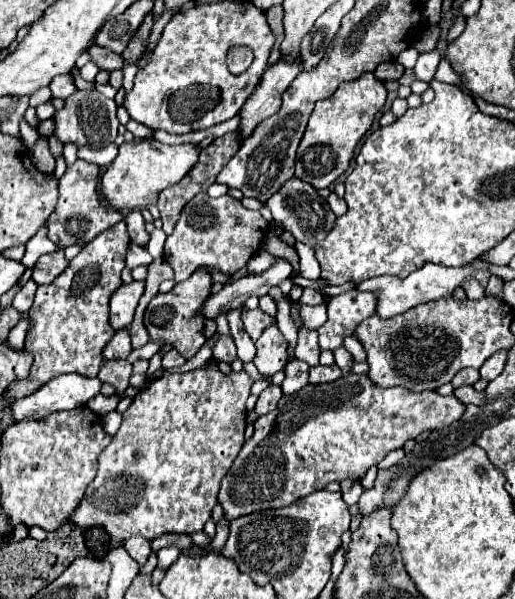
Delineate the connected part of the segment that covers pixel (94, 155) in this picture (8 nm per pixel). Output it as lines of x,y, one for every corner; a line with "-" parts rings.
114,143
102,147
102,149
90,149
90,147
78,147
78,159
84,159
88,163
96,163
98,167
106,167
118,153
118,147

